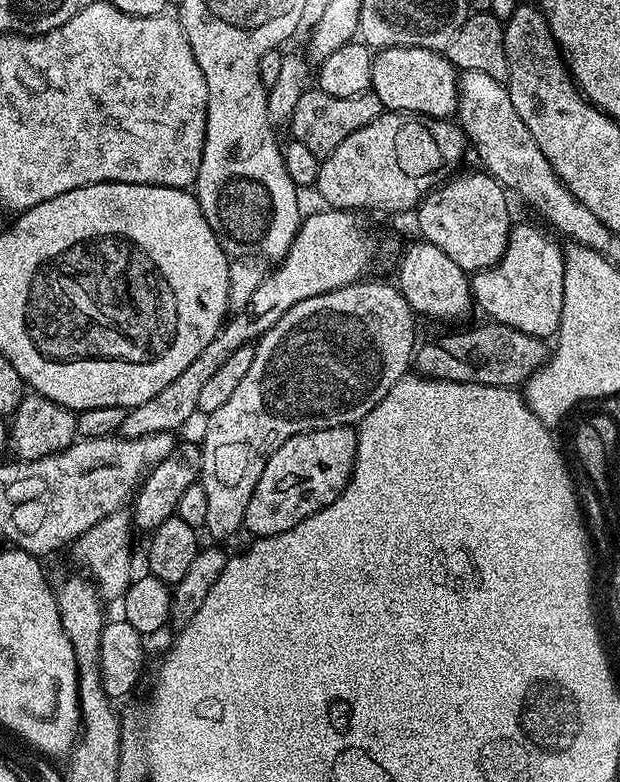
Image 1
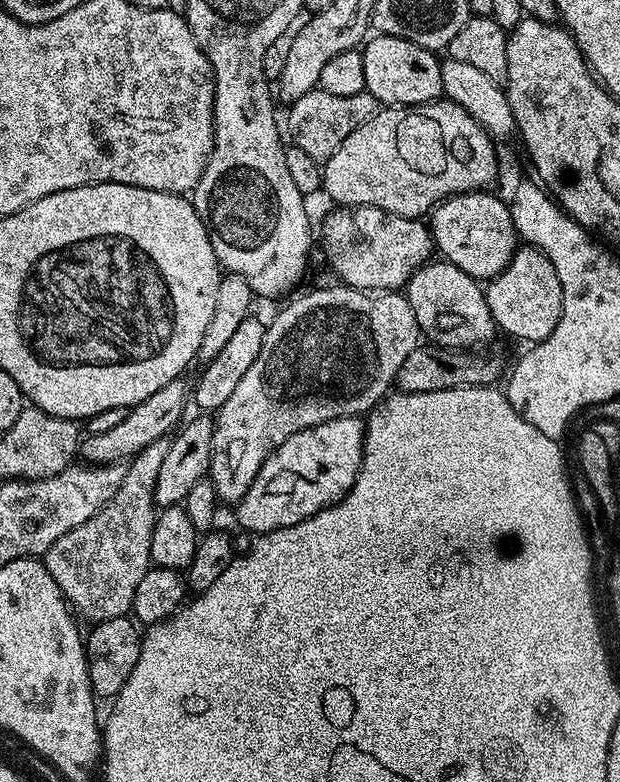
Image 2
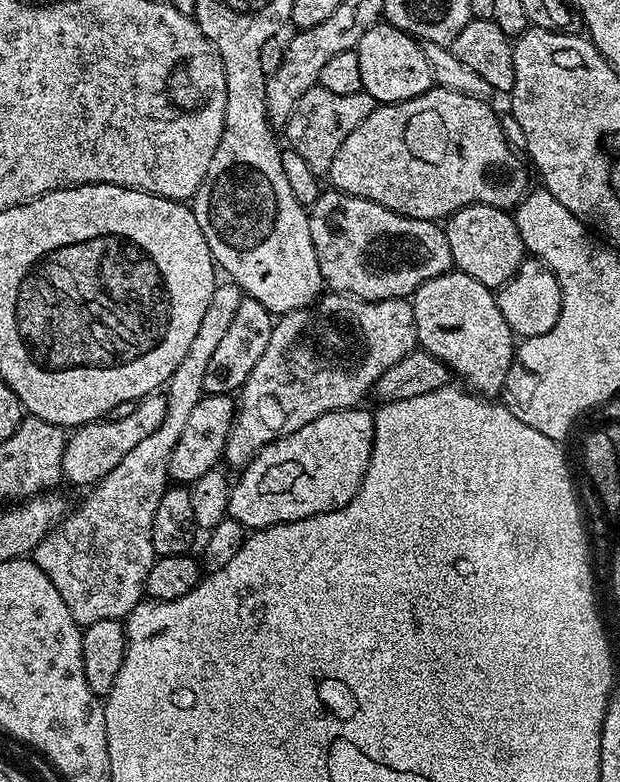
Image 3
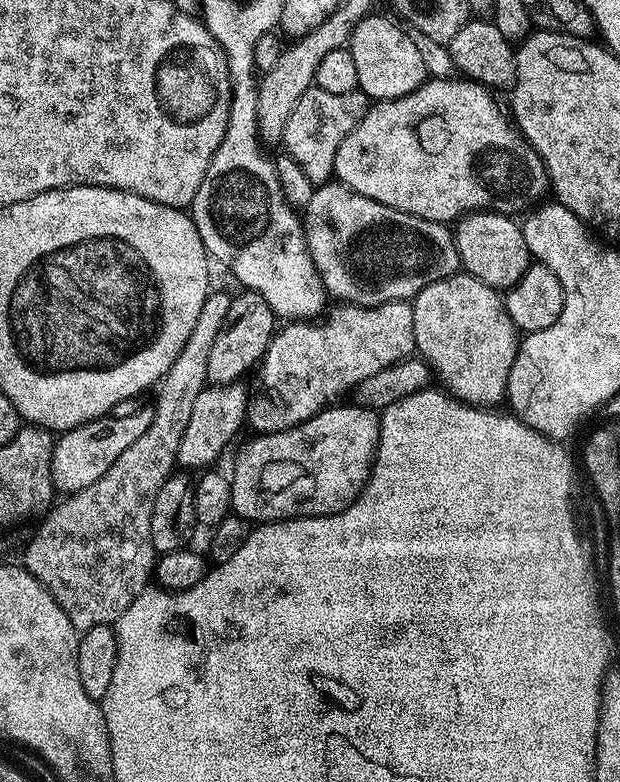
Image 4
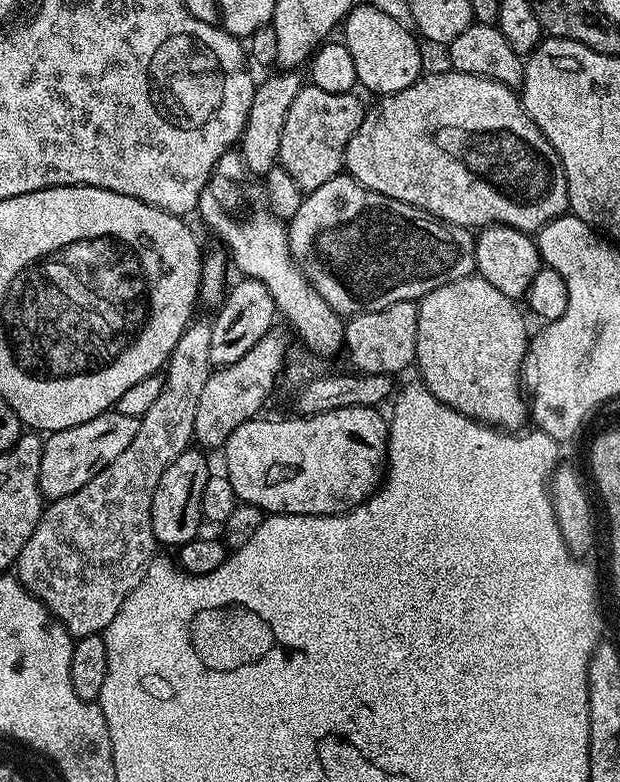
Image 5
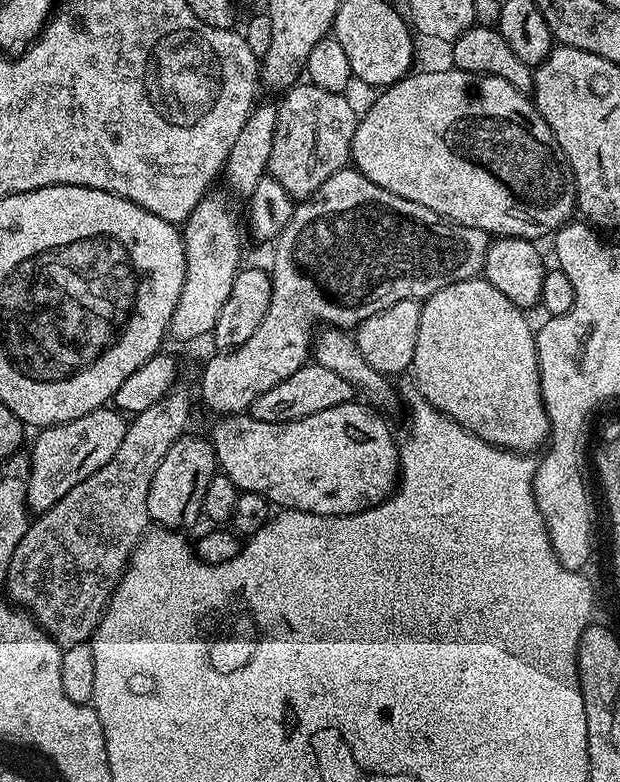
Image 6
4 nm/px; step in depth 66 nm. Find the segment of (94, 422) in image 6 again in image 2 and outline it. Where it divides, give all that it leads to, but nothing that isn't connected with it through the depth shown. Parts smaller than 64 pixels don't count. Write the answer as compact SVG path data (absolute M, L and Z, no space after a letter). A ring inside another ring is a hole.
M171 380L166 386L162 386L162 390L154 390L154 394L150 394L150 398L146 398L128 409L126 418L122 418L122 422L118 422L118 426L106 430L106 434L85 435L78 449L79 455L81 457L84 455L88 459L85 461L92 466L120 464L131 461L132 457L137 456L146 446L150 446L150 442L165 439L181 423L180 415L184 412L182 385L180 380Z

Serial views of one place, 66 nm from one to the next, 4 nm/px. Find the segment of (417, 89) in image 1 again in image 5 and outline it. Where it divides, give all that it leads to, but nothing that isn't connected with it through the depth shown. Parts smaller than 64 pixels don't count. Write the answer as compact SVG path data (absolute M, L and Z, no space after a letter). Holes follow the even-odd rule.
M367 2L357 3L348 11L342 21L342 32L343 28L342 43L350 50L350 58L354 58L356 79L361 89L369 88L377 97L389 96L398 90L406 90L406 86L419 80L425 71L424 60L420 57L421 41Z

